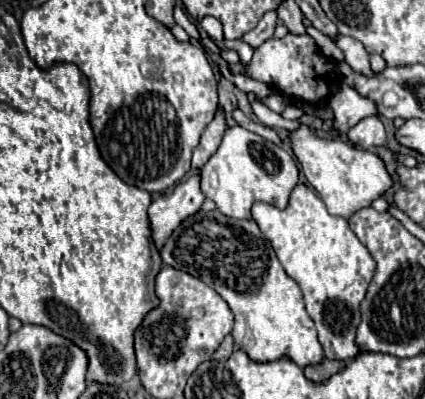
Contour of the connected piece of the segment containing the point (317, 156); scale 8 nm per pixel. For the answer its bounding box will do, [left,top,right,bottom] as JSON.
[292,125,394,219]

